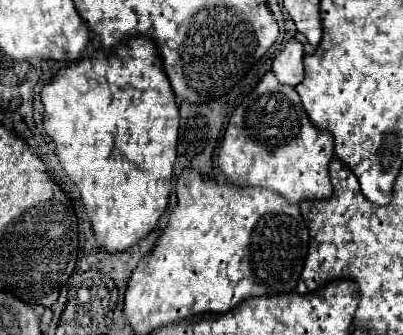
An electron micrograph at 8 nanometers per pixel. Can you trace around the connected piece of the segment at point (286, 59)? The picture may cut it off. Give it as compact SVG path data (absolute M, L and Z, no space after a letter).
M297 39L287 41L283 51L273 59L273 73L289 87L303 81L303 45Z

